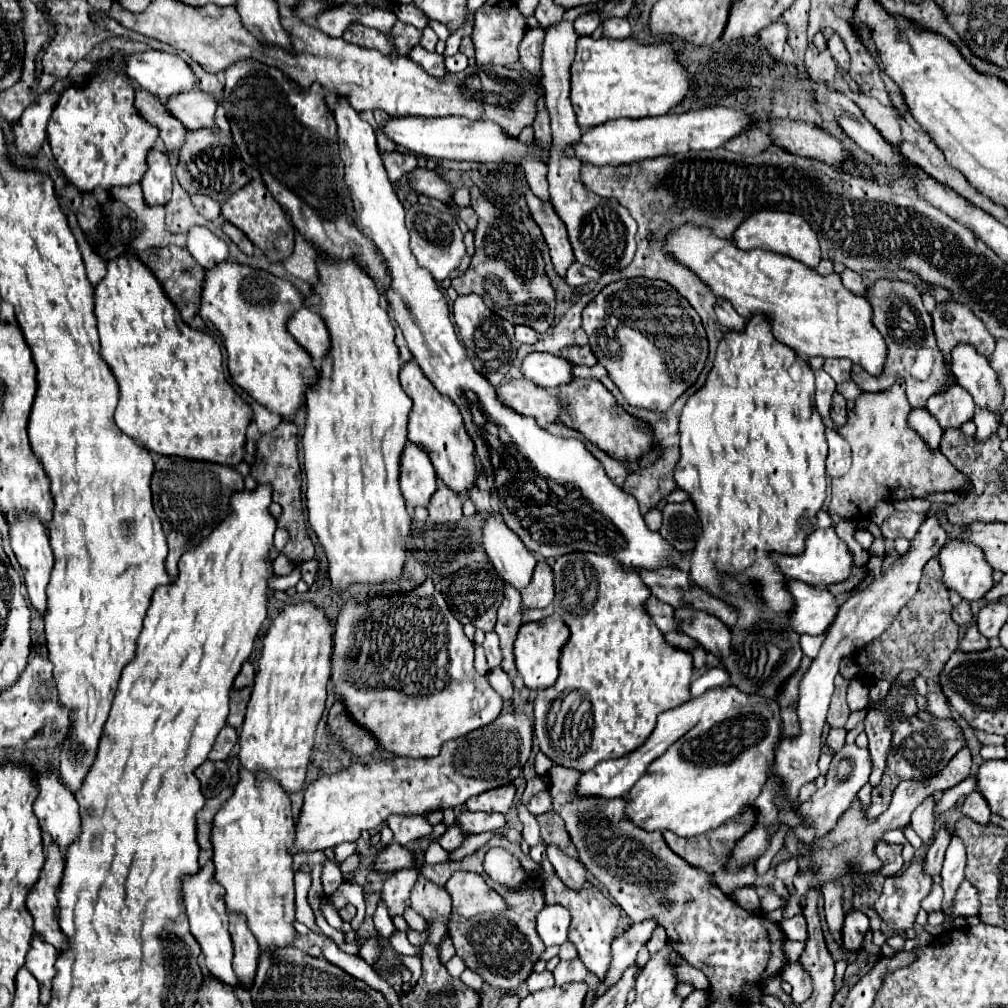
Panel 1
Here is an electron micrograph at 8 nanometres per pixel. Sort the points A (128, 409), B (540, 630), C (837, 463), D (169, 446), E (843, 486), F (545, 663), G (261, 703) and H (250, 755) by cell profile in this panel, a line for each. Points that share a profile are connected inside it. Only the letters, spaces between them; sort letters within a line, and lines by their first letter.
A D
B F
C
E
G H

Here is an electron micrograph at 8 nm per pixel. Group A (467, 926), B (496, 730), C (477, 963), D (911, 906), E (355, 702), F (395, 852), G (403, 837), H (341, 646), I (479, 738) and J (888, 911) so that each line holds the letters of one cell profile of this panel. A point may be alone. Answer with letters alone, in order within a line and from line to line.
A C
B I
D J
E H
F
G

